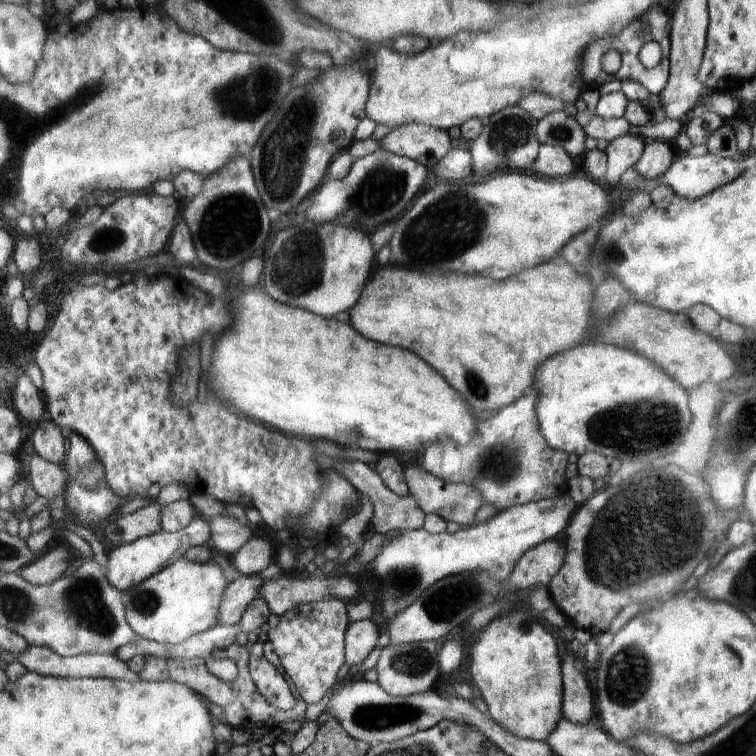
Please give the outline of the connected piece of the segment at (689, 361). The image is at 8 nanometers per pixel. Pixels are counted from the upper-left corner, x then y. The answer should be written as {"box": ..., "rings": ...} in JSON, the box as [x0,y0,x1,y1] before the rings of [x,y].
{"box":[348,258,734,417],"rings":[[[564,258],[520,271],[500,282],[452,271],[420,274],[396,266],[378,266],[377,270],[358,304],[348,309],[352,326],[356,326],[360,334],[368,334],[374,342],[408,348],[420,354],[424,362],[436,366],[436,370],[444,374],[446,382],[452,382],[454,390],[460,390],[475,414],[481,417],[522,397],[534,384],[536,372],[546,360],[586,343],[607,343],[633,350],[660,365],[684,389],[706,381],[723,383],[734,372],[734,364],[724,348],[716,340],[712,344],[712,338],[700,331],[686,312],[670,312],[636,300],[598,324],[593,317],[596,285],[593,277]]]}

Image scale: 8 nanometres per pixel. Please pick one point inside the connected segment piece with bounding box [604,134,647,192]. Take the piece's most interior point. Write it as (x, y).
(623, 153)

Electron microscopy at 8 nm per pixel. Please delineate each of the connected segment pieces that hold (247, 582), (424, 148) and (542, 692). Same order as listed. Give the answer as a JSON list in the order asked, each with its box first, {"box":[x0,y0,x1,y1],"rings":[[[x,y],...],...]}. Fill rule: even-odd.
[{"box":[218,573,263,625],"rings":[[[240,573],[238,578],[227,584],[223,602],[219,608],[218,625],[239,623],[243,614],[263,593],[263,580],[258,575]]]},{"box":[380,123,454,169],"rings":[[[422,123],[400,125],[380,141],[380,149],[411,158],[427,169],[438,165],[454,142],[448,131]]]},{"box":[470,610,593,741],"rings":[[[514,610],[491,620],[476,636],[470,658],[472,680],[488,705],[491,717],[513,735],[545,741],[562,718],[574,724],[586,724],[592,718],[593,696],[584,676],[574,665],[574,657],[564,658],[563,676],[560,676],[560,658],[554,638],[540,624],[526,618],[526,613]]]}]

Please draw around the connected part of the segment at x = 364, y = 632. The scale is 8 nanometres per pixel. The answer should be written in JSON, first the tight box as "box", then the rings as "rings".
{"box":[346,619,380,665],"rings":[[[372,619],[352,621],[346,632],[347,663],[361,665],[368,658],[368,654],[374,650],[380,637],[378,626]]]}

